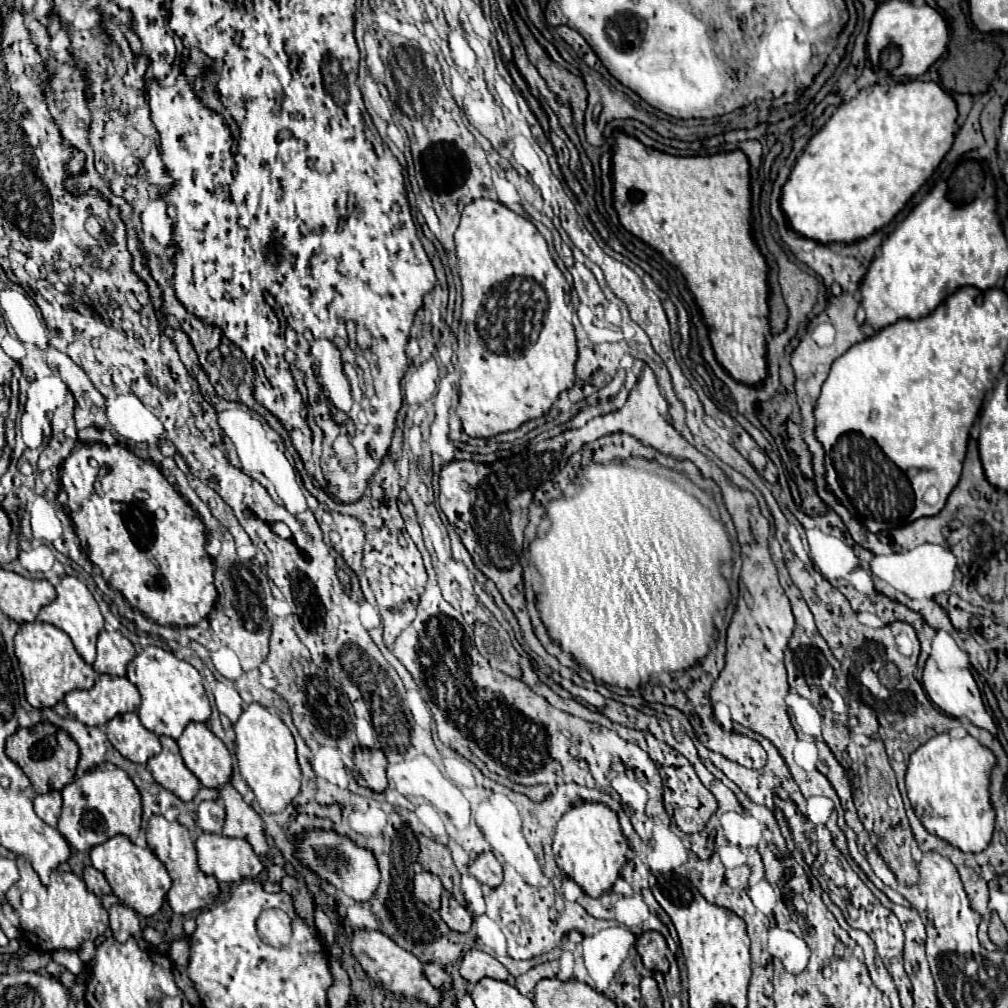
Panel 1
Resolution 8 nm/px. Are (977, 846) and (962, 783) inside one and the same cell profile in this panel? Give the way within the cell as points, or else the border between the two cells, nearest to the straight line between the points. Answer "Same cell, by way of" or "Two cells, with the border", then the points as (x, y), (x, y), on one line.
Same cell, by way of (972, 815)

